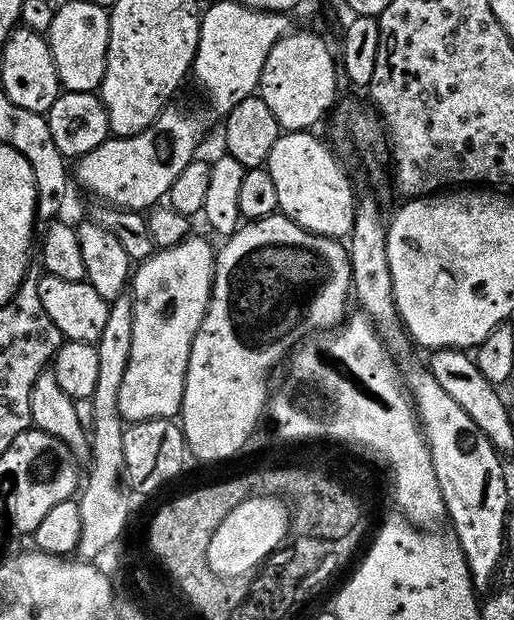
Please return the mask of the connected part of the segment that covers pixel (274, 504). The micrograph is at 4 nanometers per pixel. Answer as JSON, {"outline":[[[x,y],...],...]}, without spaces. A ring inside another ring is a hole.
{"outline":[[[279,496],[246,498],[226,515],[222,523],[218,523],[207,553],[209,567],[213,573],[221,575],[251,574],[257,566],[269,560],[267,557],[283,543],[284,536],[289,536],[289,518],[289,506]]]}

